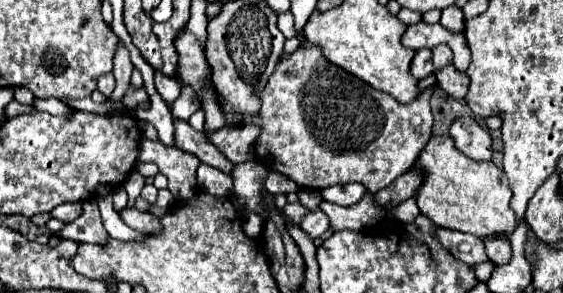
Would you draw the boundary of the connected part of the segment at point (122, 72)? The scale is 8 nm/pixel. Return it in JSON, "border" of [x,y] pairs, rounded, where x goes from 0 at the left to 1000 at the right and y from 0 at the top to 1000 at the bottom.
{"border":[[[211,140],[208,154],[208,181],[204,181],[204,215],[201,215],[201,263],[208,276],[208,297],[197,324],[197,338],[204,345],[215,345],[233,290],[233,249],[236,249],[236,215],[229,201],[229,174],[218,160],[218,147]]]}

